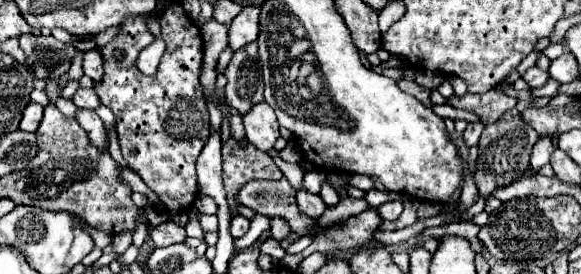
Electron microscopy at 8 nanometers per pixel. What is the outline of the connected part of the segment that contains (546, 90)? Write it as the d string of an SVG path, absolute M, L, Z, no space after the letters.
M548 78L548 82L544 84L544 88L536 88L536 90L530 90L532 96L556 96L556 90L560 88L560 84L554 80L554 78Z

